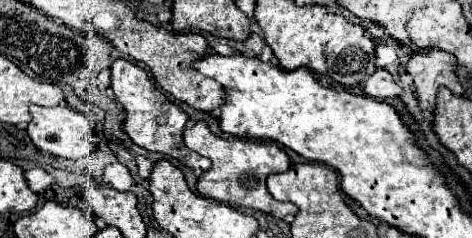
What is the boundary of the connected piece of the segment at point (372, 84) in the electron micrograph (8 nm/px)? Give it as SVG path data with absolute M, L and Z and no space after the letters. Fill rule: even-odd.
M378 68L362 84L362 88L364 88L364 92L370 98L376 98L376 100L386 100L386 98L394 98L394 96L400 96L402 94L402 88L396 84L396 80L392 78L392 74L386 72L384 68Z

